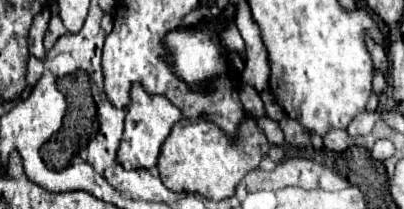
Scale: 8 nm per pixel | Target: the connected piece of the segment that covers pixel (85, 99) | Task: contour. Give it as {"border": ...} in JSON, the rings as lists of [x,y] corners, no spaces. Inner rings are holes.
{"border":[[[76,71],[72,75],[66,75],[66,77],[60,77],[58,79],[58,87],[62,89],[62,93],[66,93],[66,101],[68,101],[68,113],[64,117],[64,125],[62,129],[42,147],[42,159],[48,167],[52,167],[54,171],[62,171],[68,167],[70,159],[76,155],[76,147],[80,145],[86,145],[90,139],[92,139],[92,133],[94,133],[94,121],[98,125],[98,109],[96,109],[96,103],[92,99],[92,93],[90,93],[90,77],[84,73],[84,71]]]}

